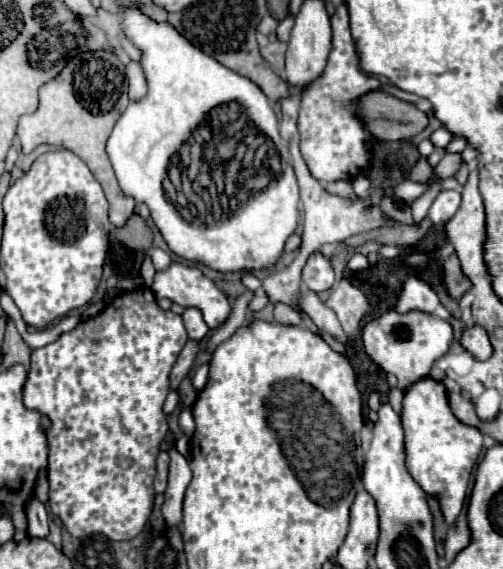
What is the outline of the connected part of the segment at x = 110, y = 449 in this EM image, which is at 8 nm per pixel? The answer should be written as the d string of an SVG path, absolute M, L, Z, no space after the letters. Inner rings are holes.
M141 286L133 292L121 292L117 294L97 316L81 322L75 330L65 332L59 336L59 340L33 350L31 354L31 370L29 370L29 378L25 384L25 406L31 410L39 410L41 414L49 416L51 420L51 428L47 432L47 440L51 444L51 486L49 486L49 506L51 512L55 516L61 518L61 522L65 524L67 532L71 536L89 536L89 534L105 534L111 540L127 540L137 536L149 514L153 508L153 498L155 498L155 490L153 490L153 478L155 478L155 460L159 454L159 444L163 442L165 434L167 434L167 418L163 412L163 402L169 394L167 390L167 378L171 372L171 366L175 364L179 352L183 350L187 342L187 332L183 326L183 320L179 314L171 312L171 310L161 310L151 288Z

